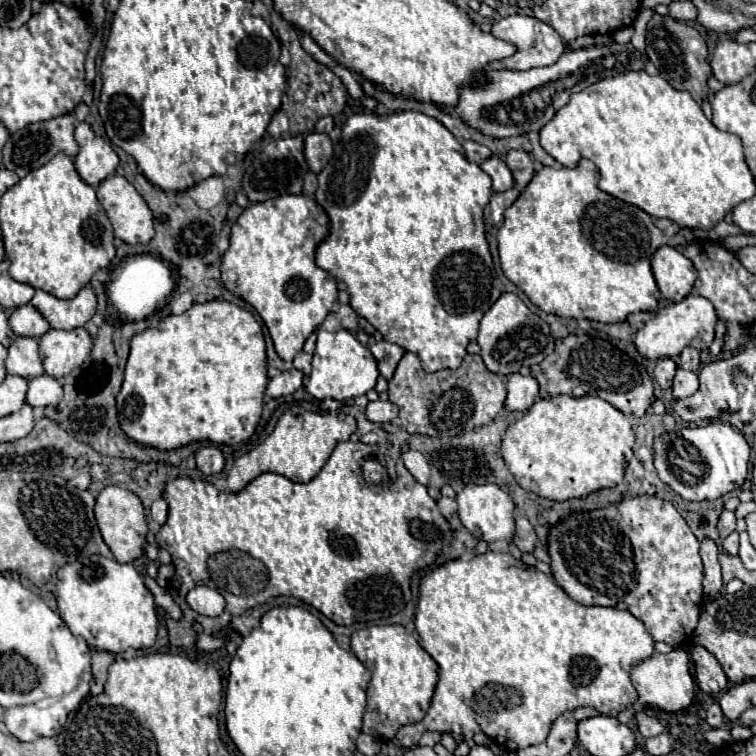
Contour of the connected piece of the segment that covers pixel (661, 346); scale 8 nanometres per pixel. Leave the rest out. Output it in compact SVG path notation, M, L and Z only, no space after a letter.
M689 295L681 303L669 303L667 307L657 309L655 317L643 323L643 327L635 333L635 347L647 359L663 359L677 357L685 347L695 347L697 351L709 349L715 335L717 313L709 299L699 295Z

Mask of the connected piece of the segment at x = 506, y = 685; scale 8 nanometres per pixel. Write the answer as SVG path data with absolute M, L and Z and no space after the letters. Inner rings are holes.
M487 551L483 555L475 555L469 561L455 559L455 561L449 561L445 565L437 567L427 577L423 577L421 599L419 599L417 613L415 613L415 627L419 633L421 647L439 663L439 683L437 683L437 689L435 689L435 695L431 699L431 707L429 707L427 715L419 723L403 725L397 731L397 743L405 749L415 747L421 739L421 733L425 733L425 731L459 731L467 739L473 739L475 733L485 733L505 751L517 751L517 749L529 747L529 745L543 743L549 735L549 727L565 711L573 711L577 707L593 707L603 715L617 717L621 711L625 711L629 705L637 703L637 699L639 699L639 695L637 695L637 691L629 679L631 669L637 663L641 663L653 655L651 635L647 633L645 625L637 617L633 617L629 611L621 611L615 607L585 607L585 605L573 601L551 577L547 577L545 573L541 573L535 567L527 567L525 563L513 559L511 553Z

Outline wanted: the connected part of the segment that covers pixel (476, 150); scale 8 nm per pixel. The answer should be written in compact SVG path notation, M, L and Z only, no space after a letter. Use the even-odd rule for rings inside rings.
M465 141L465 143L463 143L463 149L465 149L465 155L467 155L471 161L475 161L477 165L481 165L485 159L491 157L491 151L489 151L485 145L475 143L475 141Z

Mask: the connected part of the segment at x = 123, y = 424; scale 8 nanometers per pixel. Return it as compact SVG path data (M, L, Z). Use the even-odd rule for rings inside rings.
M227 301L197 303L181 315L169 315L157 329L145 329L131 339L123 387L117 395L119 427L135 443L161 451L179 449L197 441L237 445L255 433L267 381L263 329L255 317Z

